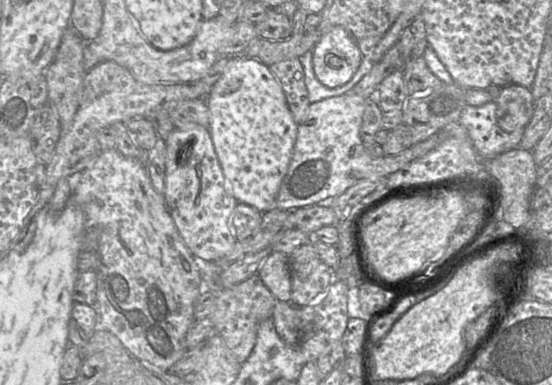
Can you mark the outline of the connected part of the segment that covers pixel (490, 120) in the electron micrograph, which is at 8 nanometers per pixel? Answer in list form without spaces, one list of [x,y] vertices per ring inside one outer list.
[[[490,101],[482,106],[465,105],[460,115],[462,126],[482,160],[492,159],[519,147],[524,129],[514,132],[502,130],[496,119],[497,105]]]

